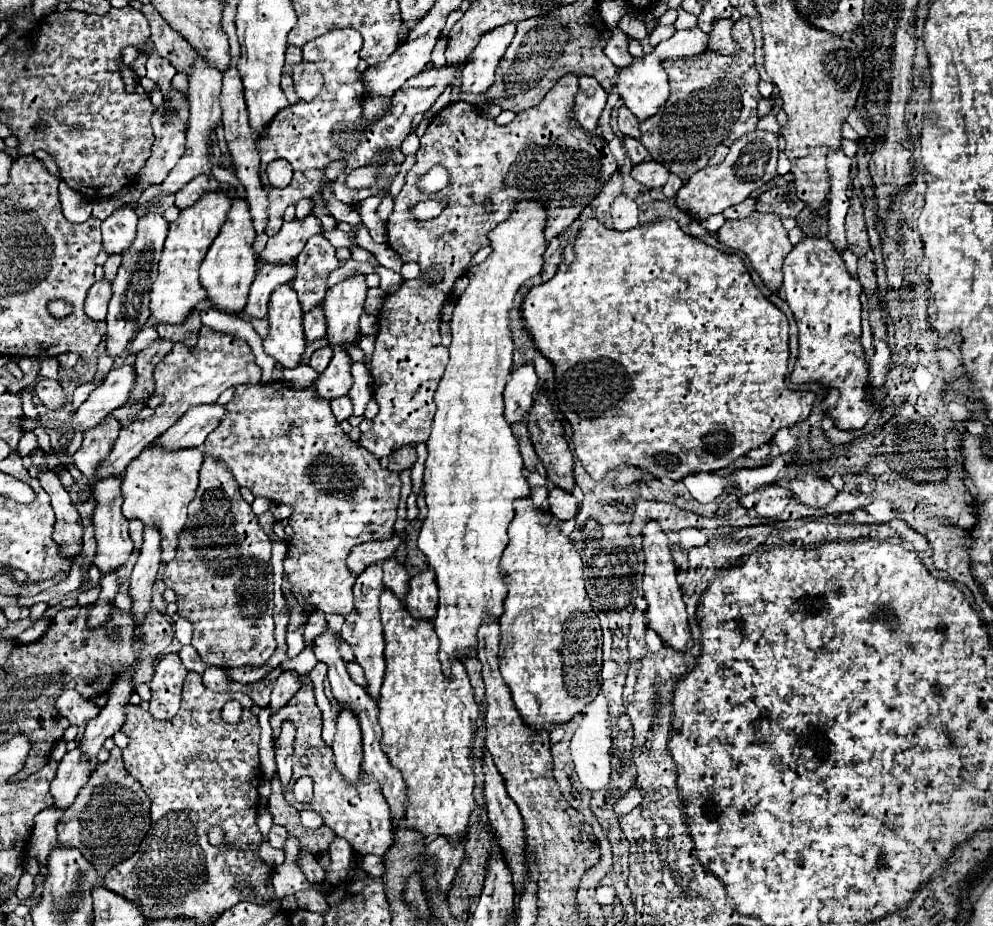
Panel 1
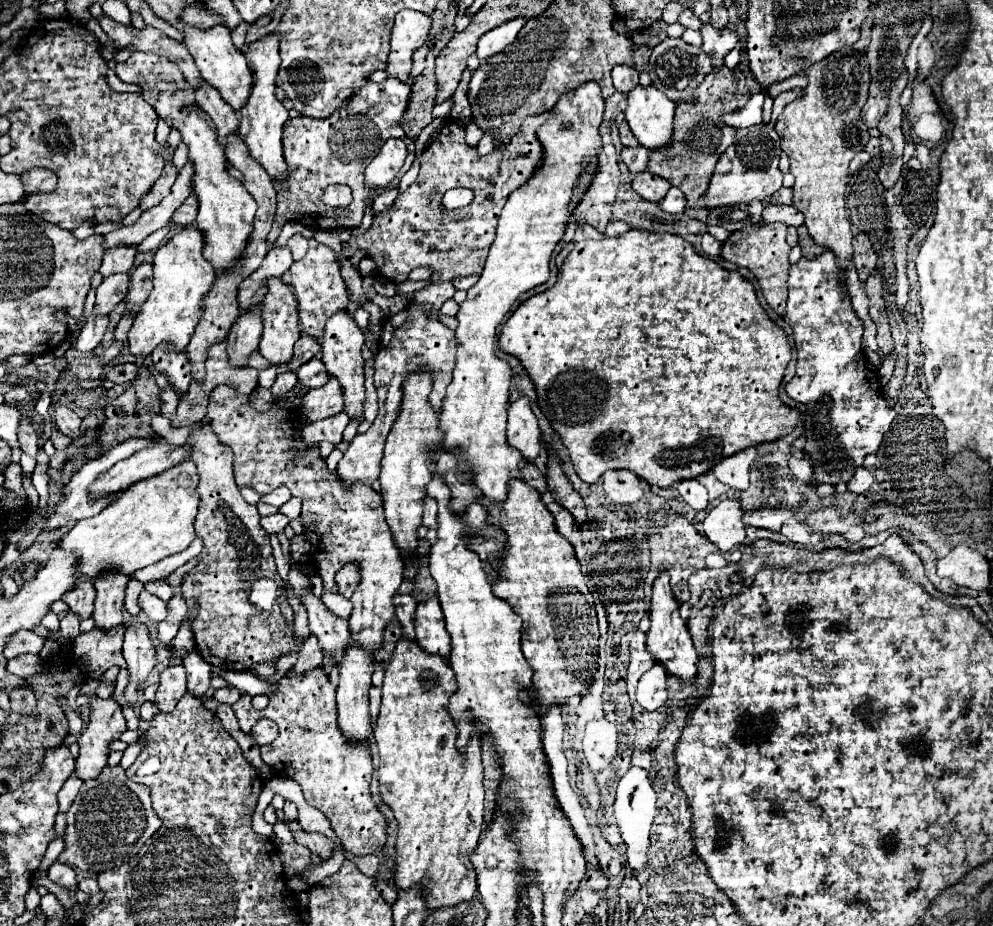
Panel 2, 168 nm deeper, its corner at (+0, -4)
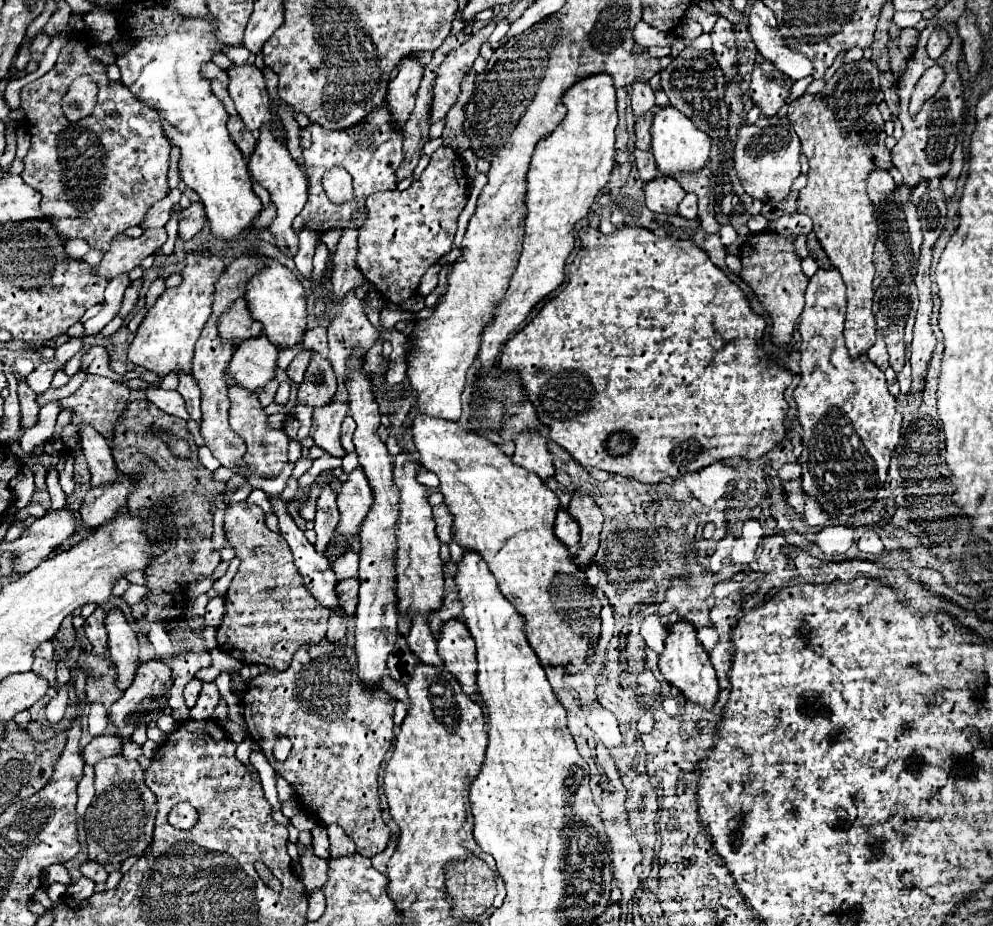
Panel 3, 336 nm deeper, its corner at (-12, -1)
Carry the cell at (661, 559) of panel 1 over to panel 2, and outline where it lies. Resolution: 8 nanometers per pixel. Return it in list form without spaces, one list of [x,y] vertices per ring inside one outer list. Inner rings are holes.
[[[660,572],[660,576],[652,584],[652,600],[650,600],[650,630],[646,638],[646,648],[654,656],[654,660],[662,662],[666,672],[682,678],[684,682],[692,682],[698,670],[698,654],[692,646],[692,638],[688,634],[688,628],[678,612],[678,602],[672,596],[670,588],[670,574]]]

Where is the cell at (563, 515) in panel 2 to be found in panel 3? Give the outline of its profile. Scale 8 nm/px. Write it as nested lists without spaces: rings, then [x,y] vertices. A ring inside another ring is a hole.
[[[560,509],[554,521],[554,535],[566,545],[566,547],[576,547],[580,541],[580,531],[578,531],[578,523],[564,511]]]

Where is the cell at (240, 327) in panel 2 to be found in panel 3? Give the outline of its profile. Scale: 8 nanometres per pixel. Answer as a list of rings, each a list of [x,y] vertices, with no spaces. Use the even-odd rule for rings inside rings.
[[[262,335],[256,339],[244,341],[232,355],[228,365],[228,375],[242,387],[252,393],[262,389],[276,373],[278,349]]]

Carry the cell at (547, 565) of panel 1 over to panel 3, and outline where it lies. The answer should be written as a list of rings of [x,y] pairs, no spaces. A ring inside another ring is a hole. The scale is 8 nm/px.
[[[414,417],[412,437],[416,451],[420,453],[420,465],[432,471],[440,479],[438,491],[444,495],[444,505],[452,515],[454,541],[466,551],[476,551],[486,561],[488,569],[498,581],[500,593],[518,609],[524,617],[524,633],[538,659],[552,665],[568,667],[570,659],[586,659],[590,649],[596,647],[600,635],[600,605],[596,593],[586,581],[586,573],[576,567],[568,549],[556,539],[552,527],[560,509],[558,497],[544,481],[510,461],[492,441],[472,433],[468,427],[444,421],[440,417]]]

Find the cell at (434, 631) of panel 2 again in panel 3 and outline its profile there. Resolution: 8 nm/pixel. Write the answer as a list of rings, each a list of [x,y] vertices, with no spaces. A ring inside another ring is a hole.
[[[452,619],[444,623],[438,639],[438,653],[446,669],[460,681],[462,691],[480,705],[480,693],[476,693],[476,647],[462,621]]]

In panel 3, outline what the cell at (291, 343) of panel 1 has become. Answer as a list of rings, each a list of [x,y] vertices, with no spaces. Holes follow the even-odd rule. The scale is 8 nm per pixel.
[[[262,257],[262,263],[262,269],[246,283],[244,299],[248,303],[248,311],[254,321],[262,323],[264,335],[270,343],[274,343],[278,349],[292,347],[302,339],[306,331],[306,289],[298,277],[276,259]]]

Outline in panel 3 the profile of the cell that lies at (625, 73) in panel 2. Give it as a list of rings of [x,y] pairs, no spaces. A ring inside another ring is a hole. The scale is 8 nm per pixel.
[[[636,81],[632,85],[632,95],[630,95],[630,101],[632,101],[632,111],[634,111],[634,117],[640,117],[644,113],[648,113],[654,105],[656,105],[656,99],[654,99],[654,91],[650,89],[648,83],[642,83],[642,81]]]

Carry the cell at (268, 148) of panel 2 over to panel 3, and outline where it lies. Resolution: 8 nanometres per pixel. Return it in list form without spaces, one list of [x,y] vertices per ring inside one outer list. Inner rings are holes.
[[[264,127],[260,131],[256,151],[250,157],[250,161],[248,161],[248,171],[250,171],[252,181],[260,183],[270,193],[270,201],[276,205],[276,217],[268,225],[268,231],[276,239],[276,247],[284,255],[294,257],[298,253],[298,231],[292,229],[292,221],[302,211],[302,207],[306,205],[306,199],[308,199],[308,181],[306,181],[306,175],[300,171],[300,167],[296,165],[296,161],[290,157],[286,145],[282,141],[278,141],[268,127]]]

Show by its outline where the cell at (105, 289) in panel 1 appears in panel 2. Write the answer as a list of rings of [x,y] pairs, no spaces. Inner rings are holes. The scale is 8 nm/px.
[[[92,314],[92,316],[84,322],[84,326],[82,326],[80,334],[78,334],[78,340],[76,340],[72,346],[74,346],[78,352],[92,352],[92,350],[100,344],[100,340],[102,340],[106,328],[108,328],[108,316],[104,316],[104,314],[102,314],[102,316]]]

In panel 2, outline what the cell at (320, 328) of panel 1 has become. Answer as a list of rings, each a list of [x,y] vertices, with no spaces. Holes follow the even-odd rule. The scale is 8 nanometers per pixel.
[[[302,334],[298,338],[298,342],[294,344],[294,356],[288,362],[290,370],[298,370],[304,362],[308,362],[310,358],[314,358],[320,352],[320,342],[308,334]]]

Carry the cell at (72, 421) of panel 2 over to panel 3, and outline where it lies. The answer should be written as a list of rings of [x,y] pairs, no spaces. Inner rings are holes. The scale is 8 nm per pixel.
[[[90,425],[82,429],[82,453],[92,473],[92,487],[104,485],[118,477],[108,441]]]

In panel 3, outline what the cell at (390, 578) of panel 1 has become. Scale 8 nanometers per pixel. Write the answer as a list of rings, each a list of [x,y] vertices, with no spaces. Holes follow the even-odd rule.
[[[424,617],[414,619],[412,631],[408,637],[408,645],[424,665],[436,665],[436,667],[444,665],[444,661],[440,661],[440,655],[436,653],[436,641],[434,641],[428,621]]]

